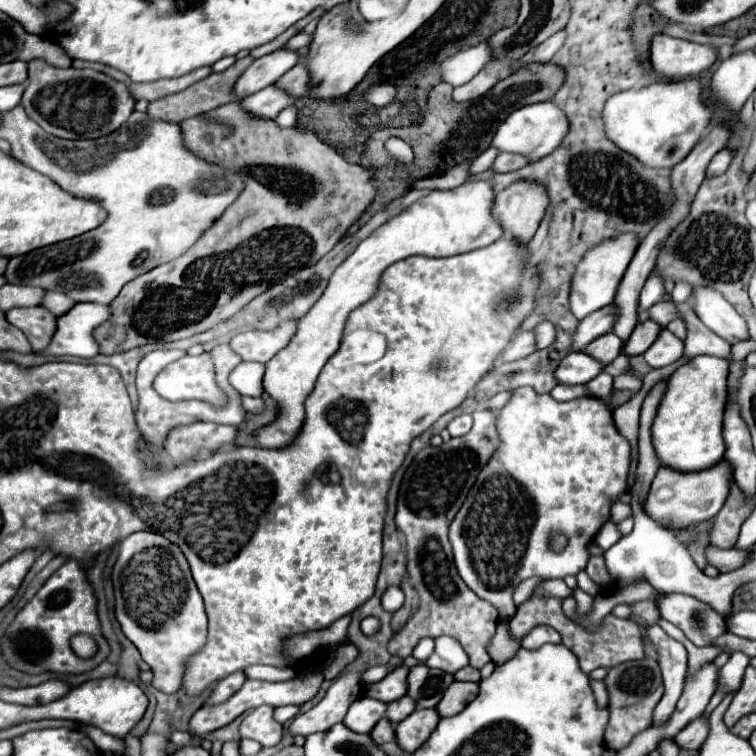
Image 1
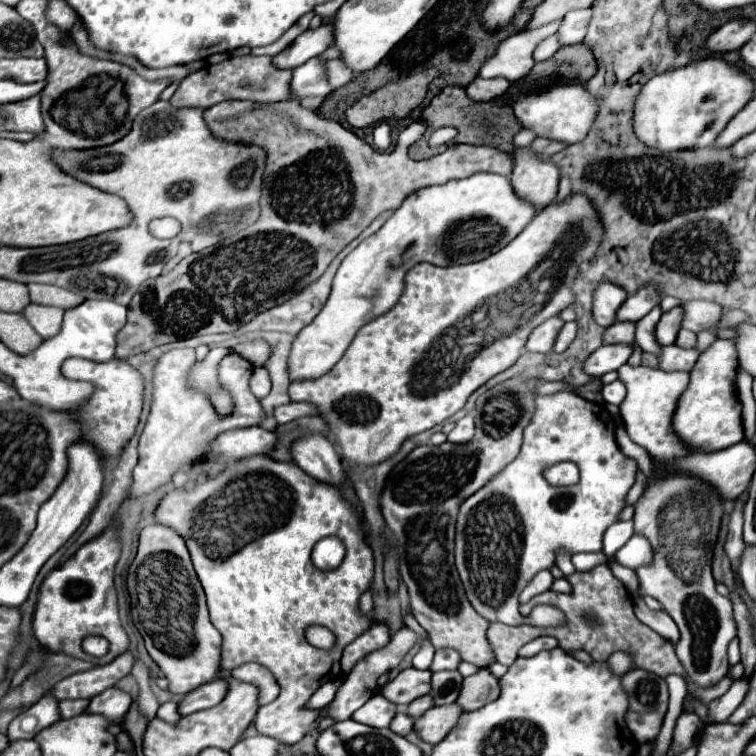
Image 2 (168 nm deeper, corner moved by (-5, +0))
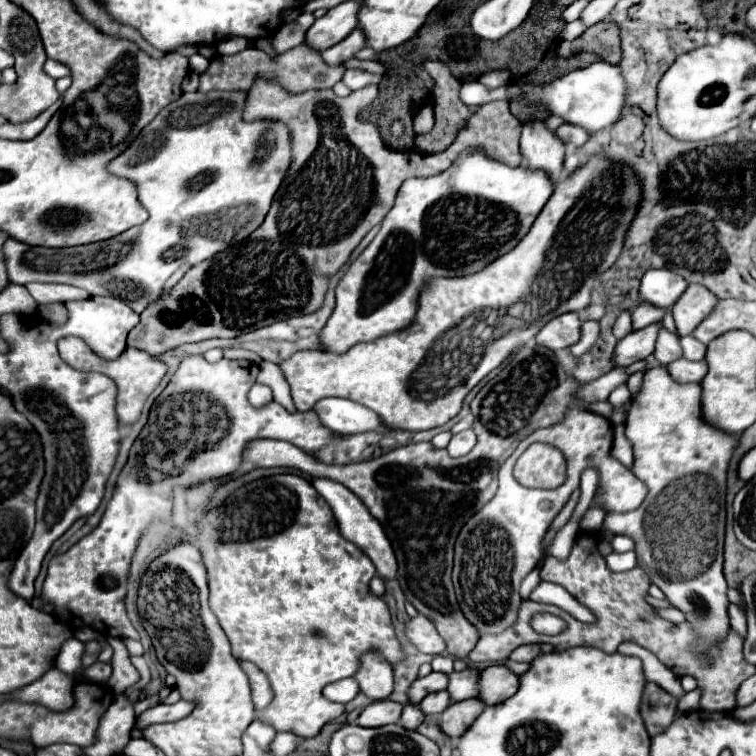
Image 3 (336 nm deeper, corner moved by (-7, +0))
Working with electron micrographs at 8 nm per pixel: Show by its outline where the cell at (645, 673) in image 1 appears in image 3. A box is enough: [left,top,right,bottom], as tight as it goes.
[641,683,677,735]

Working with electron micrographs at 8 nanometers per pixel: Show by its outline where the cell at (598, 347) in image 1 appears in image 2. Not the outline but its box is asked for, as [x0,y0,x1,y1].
[603,323,635,345]

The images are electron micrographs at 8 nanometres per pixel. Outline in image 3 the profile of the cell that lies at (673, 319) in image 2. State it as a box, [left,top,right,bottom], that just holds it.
[671,283,719,337]

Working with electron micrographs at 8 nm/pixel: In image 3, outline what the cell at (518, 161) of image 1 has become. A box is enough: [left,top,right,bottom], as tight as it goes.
[555,123,589,149]

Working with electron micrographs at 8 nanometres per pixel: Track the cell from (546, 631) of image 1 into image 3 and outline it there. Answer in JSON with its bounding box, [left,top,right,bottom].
[509,645,541,661]

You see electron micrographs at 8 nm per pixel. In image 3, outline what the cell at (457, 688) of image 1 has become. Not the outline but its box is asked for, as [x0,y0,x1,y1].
[479,665,519,705]

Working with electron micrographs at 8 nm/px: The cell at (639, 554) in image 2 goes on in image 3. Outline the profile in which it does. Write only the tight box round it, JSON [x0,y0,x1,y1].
[611,535,635,553]

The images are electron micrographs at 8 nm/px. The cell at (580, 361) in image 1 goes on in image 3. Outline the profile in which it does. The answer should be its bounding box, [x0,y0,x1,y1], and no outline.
[613,323,661,367]

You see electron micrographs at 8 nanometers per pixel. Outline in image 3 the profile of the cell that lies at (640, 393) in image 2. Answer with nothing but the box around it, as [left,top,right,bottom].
[603,367,739,643]

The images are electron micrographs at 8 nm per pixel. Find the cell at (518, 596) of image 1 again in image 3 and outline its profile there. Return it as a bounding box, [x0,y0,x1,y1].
[521,569,541,599]

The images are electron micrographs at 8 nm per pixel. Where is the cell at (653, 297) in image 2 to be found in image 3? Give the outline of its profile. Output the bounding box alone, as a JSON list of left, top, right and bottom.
[639,269,689,307]

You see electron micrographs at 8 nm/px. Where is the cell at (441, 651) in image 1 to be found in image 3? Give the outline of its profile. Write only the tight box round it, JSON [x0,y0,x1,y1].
[431,655,453,673]

